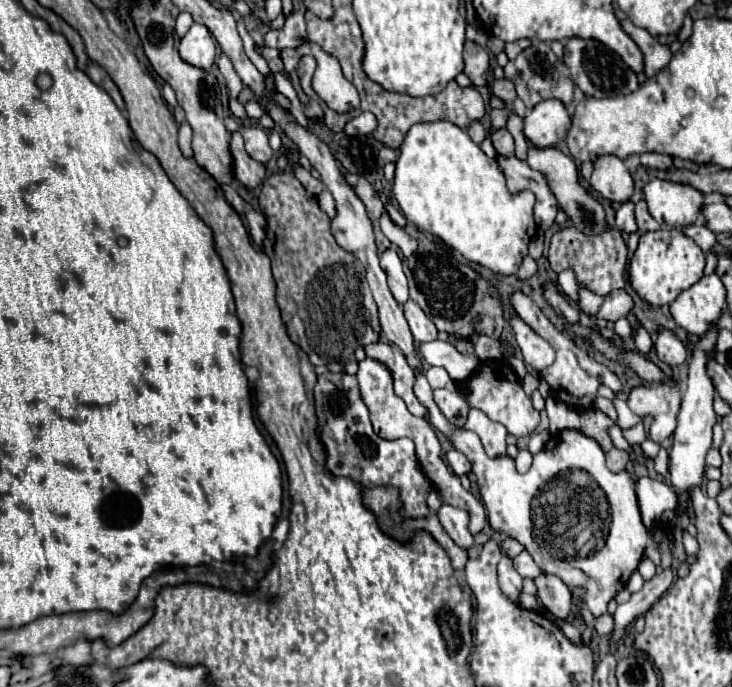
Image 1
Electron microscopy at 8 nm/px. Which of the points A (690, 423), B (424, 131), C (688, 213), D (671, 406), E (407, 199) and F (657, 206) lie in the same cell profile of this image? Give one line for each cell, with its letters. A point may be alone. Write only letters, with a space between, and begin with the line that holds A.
A
B E
C F
D

